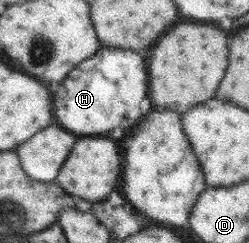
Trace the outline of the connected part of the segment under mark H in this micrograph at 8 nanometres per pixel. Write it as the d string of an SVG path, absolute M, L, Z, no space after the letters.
M102 47L81 62L62 81L62 90L54 92L54 122L68 132L92 136L110 136L114 128L134 130L142 118L140 102L148 96L146 62L140 52L124 48Z

